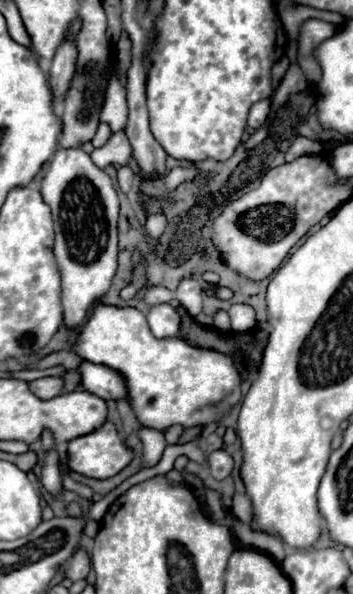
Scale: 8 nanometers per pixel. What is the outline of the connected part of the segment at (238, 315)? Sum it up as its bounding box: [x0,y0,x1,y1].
[229,304,257,332]

